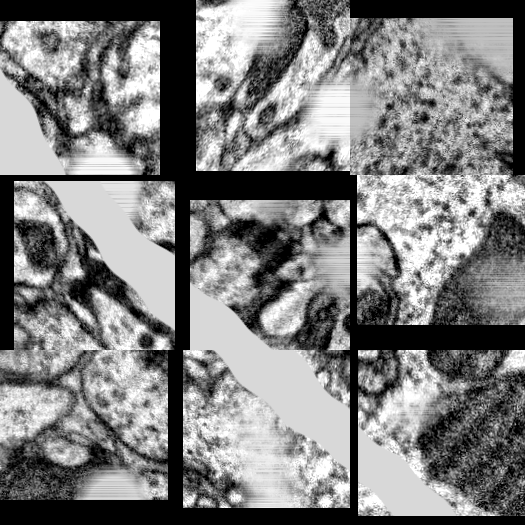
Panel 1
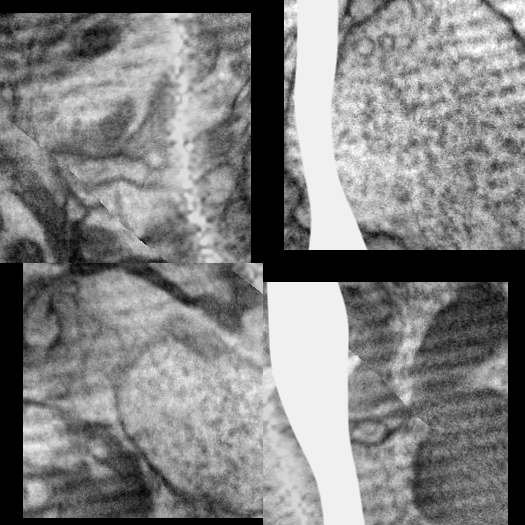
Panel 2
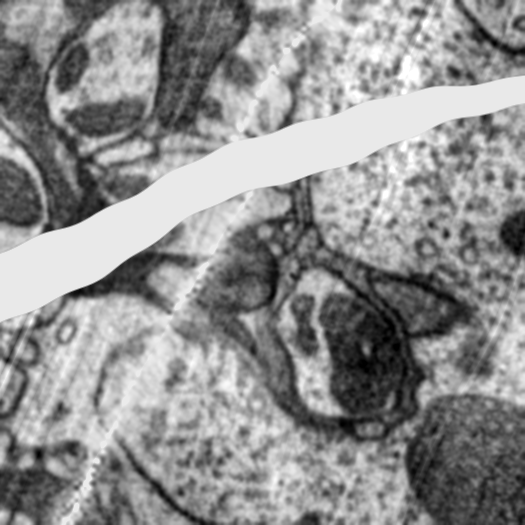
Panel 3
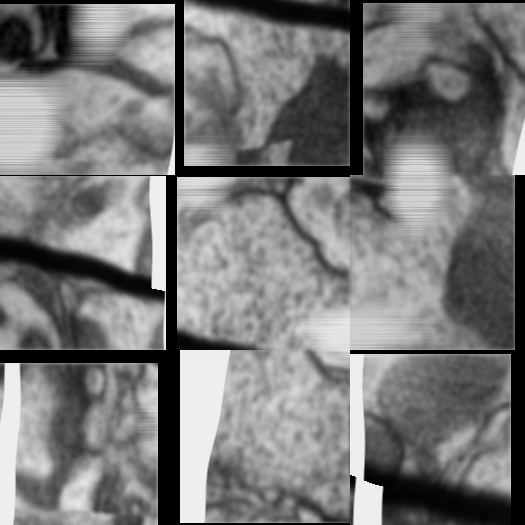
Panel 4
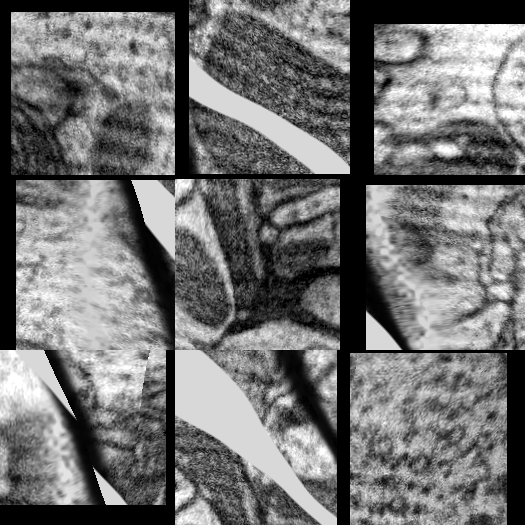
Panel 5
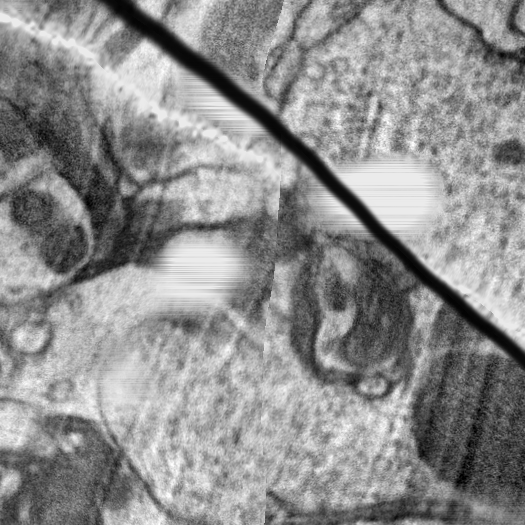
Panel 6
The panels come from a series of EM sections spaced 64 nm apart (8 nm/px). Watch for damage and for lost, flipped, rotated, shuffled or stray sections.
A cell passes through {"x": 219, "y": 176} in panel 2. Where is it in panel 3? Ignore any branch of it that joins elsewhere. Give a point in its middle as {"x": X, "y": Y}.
{"x": 196, "y": 226}

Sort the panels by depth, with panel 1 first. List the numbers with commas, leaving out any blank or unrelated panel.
1, 4, 2, 6, 5, 3

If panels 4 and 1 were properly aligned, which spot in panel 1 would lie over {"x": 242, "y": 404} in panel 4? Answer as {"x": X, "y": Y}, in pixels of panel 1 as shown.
{"x": 197, "y": 429}

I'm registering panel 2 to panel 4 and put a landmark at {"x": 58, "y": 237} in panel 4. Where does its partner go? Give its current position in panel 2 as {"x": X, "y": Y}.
{"x": 62, "y": 72}

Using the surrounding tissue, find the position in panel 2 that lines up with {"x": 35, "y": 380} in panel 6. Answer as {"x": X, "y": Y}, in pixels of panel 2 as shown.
{"x": 52, "y": 379}

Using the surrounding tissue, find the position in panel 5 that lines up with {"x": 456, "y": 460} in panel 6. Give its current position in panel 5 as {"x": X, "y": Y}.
{"x": 232, "y": 146}

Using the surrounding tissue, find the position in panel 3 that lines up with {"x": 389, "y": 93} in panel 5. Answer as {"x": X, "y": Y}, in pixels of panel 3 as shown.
{"x": 19, "y": 397}

